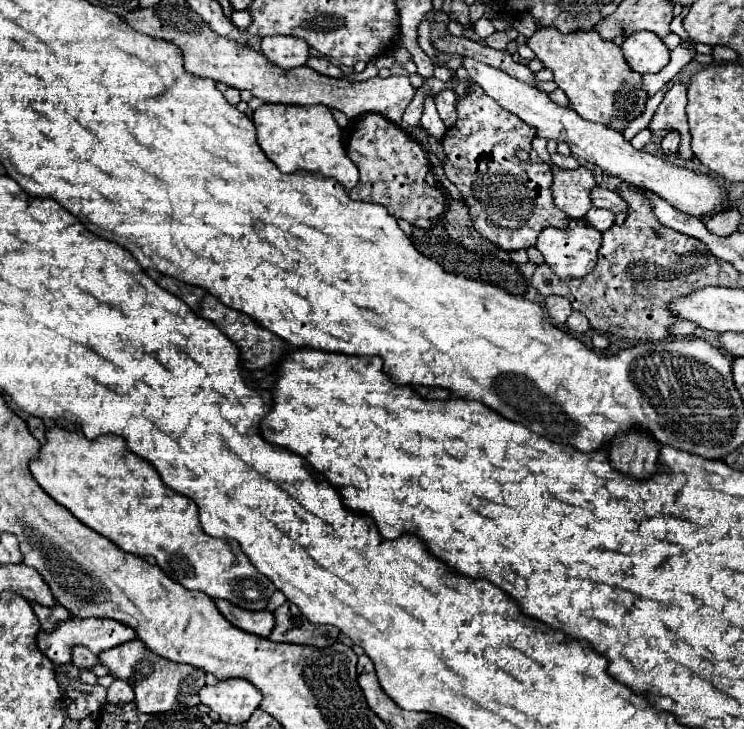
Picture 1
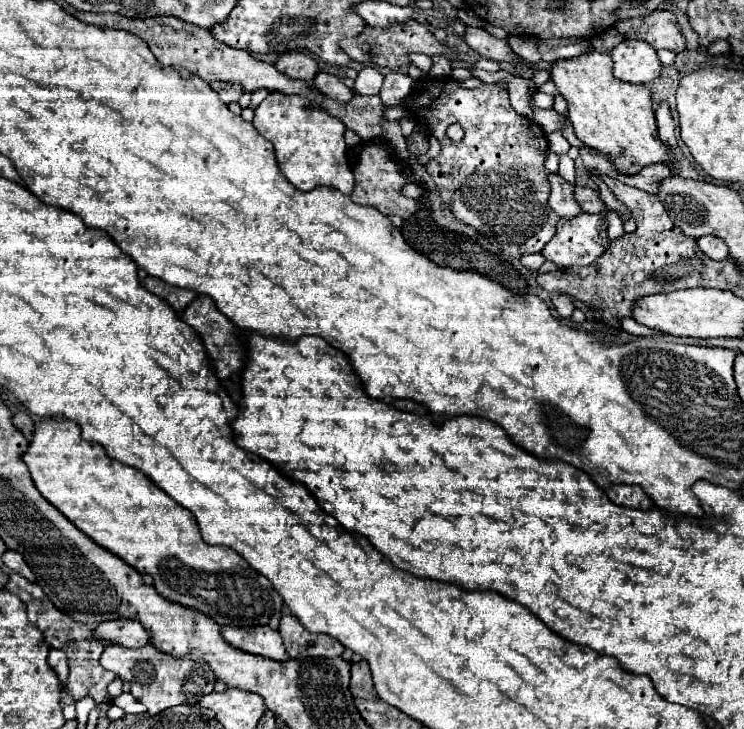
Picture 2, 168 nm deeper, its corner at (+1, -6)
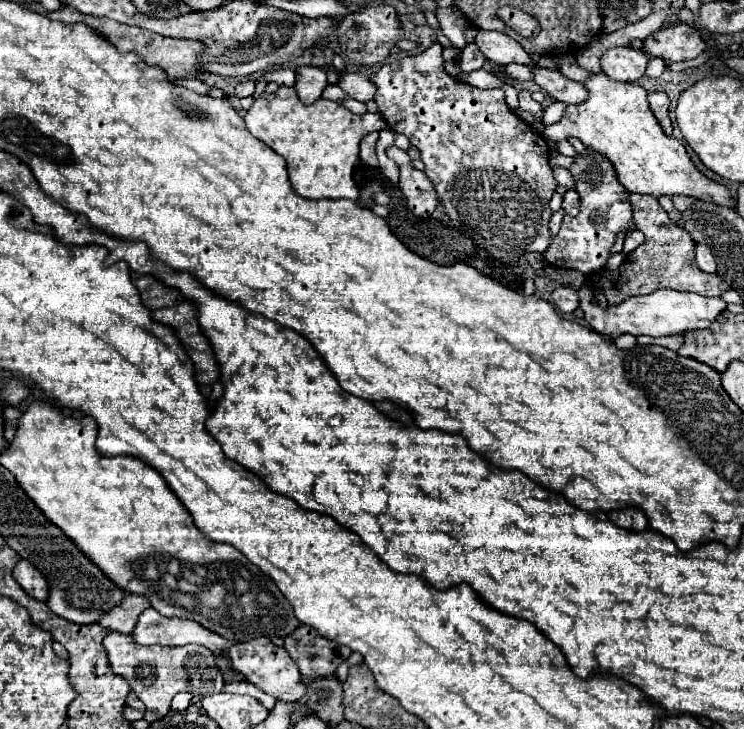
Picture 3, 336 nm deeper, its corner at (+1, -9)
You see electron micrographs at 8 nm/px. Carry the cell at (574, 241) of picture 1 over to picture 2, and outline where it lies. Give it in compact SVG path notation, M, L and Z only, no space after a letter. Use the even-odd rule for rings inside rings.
M577 214L575 218L561 218L557 224L557 234L551 238L551 242L543 248L543 256L549 262L555 262L561 268L573 268L573 266L587 266L593 264L595 258L599 258L609 248L609 236L607 236L607 220L605 214Z

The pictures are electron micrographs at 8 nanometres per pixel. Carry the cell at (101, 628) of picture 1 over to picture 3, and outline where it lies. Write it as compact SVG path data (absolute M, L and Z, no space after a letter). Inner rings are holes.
M153 607L145 609L139 615L139 621L131 631L131 637L135 639L137 645L145 645L145 647L197 643L197 645L205 645L213 653L227 651L233 645L233 641L221 639L221 635L213 631L205 631L205 627L201 627L199 623L193 623L189 619L163 617Z

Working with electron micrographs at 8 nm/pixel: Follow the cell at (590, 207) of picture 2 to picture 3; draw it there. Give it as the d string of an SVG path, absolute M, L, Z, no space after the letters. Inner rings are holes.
M569 189L565 195L563 195L563 211L567 215L577 215L579 213L579 207L581 207L581 201L579 201L579 193L575 189Z

